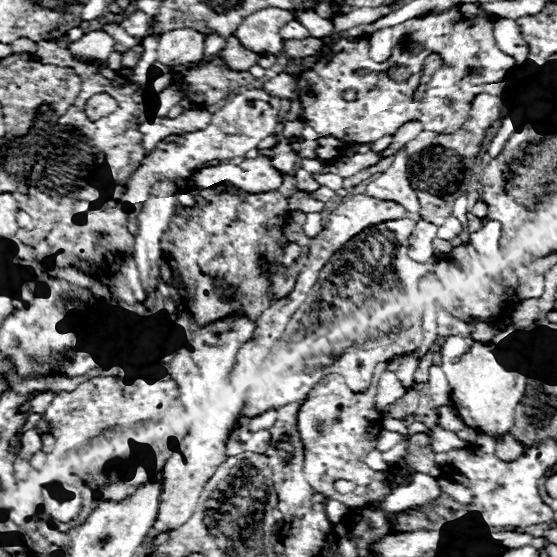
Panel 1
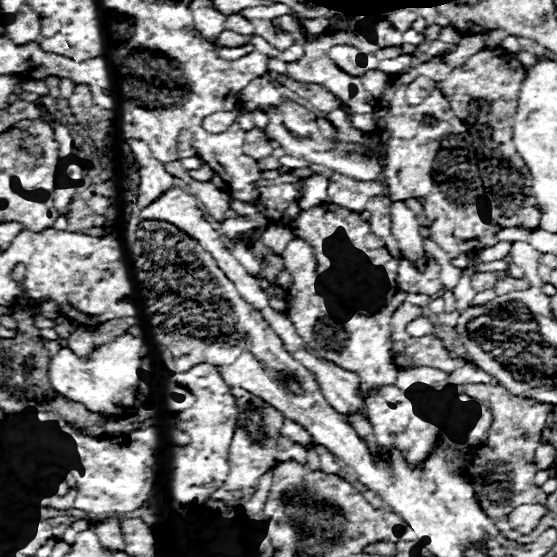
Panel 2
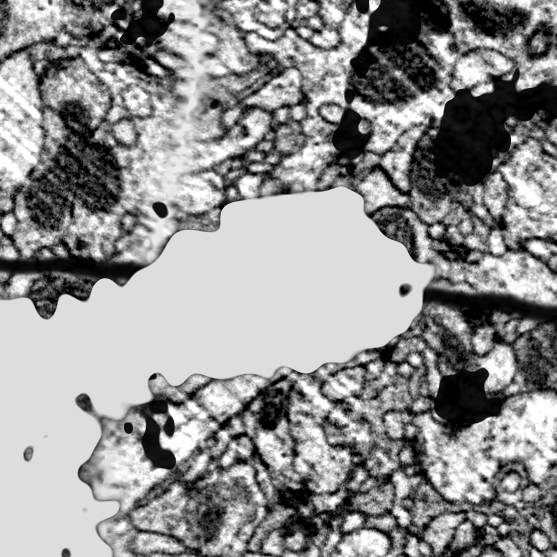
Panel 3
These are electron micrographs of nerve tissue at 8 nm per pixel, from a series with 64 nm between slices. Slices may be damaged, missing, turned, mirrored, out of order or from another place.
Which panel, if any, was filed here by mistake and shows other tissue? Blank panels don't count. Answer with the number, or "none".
none

